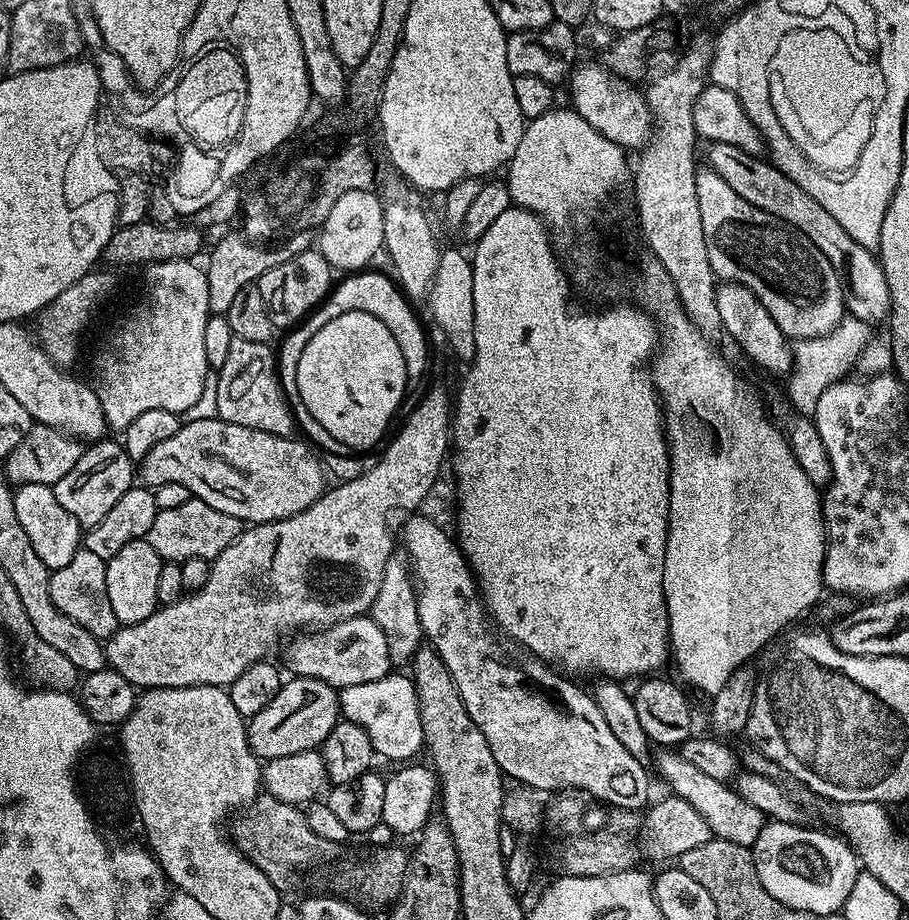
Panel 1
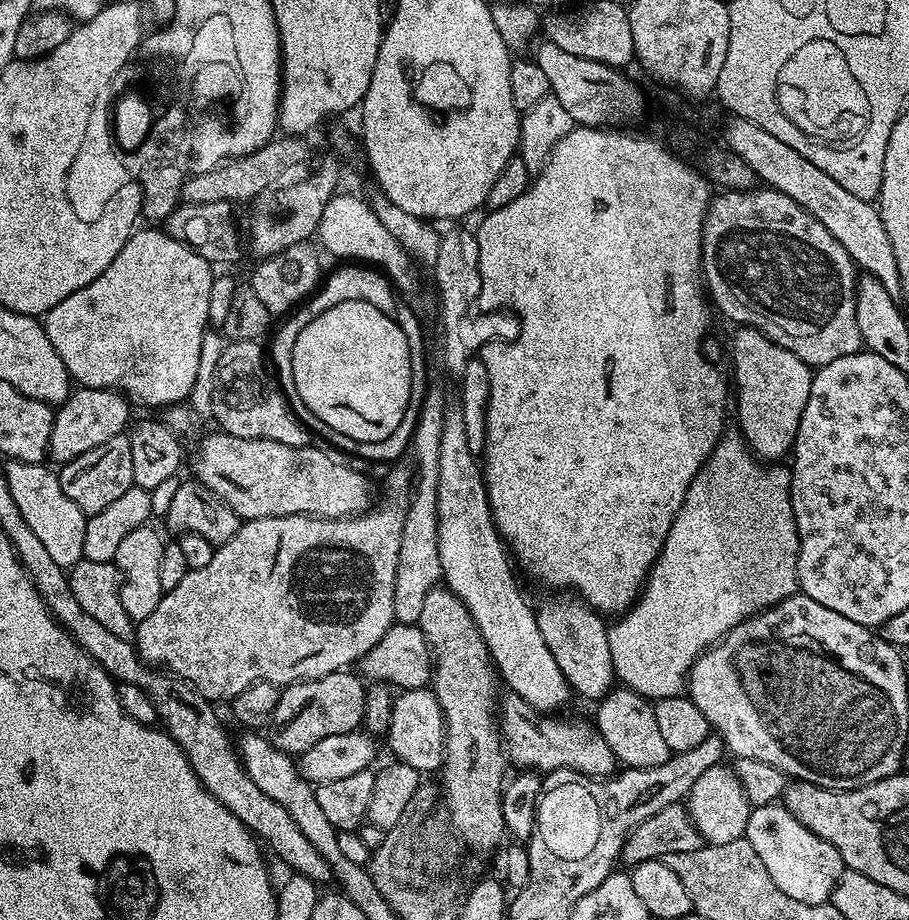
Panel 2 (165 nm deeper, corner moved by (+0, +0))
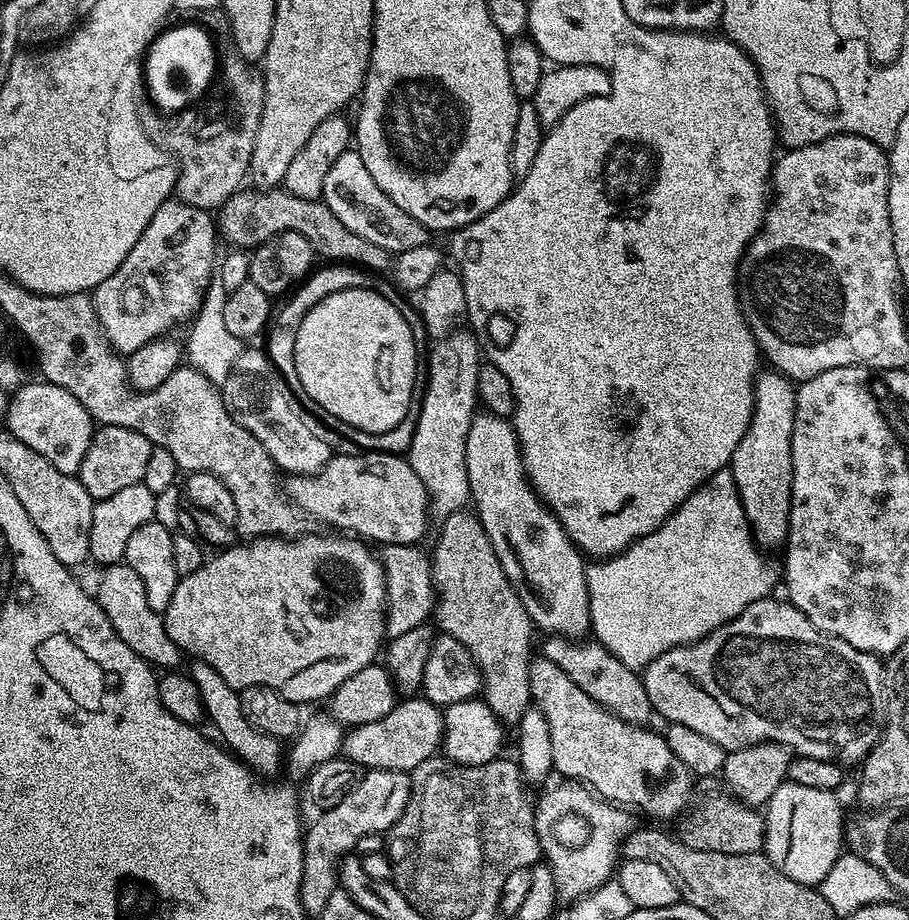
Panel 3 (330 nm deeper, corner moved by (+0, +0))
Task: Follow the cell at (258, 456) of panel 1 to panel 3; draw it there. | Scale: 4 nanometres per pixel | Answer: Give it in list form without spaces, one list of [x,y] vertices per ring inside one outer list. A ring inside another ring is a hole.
[[[362,451],[354,457],[333,456],[326,462],[320,472],[313,472],[306,476],[289,475],[282,484],[284,494],[300,509],[305,517],[313,516],[324,524],[329,524],[329,529],[339,530],[344,534],[351,534],[365,541],[377,540],[377,545],[385,544],[410,544],[419,545],[424,531],[430,521],[430,505],[426,488],[422,480],[408,464],[403,455],[394,452],[366,452]]]

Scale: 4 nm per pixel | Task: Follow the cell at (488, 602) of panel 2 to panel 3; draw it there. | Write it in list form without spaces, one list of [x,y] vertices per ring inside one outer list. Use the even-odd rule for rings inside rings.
[[[536,658],[528,665],[528,669],[531,703],[544,715],[550,726],[550,743],[554,749],[552,766],[557,773],[564,775],[561,777],[565,781],[585,785],[603,800],[619,804],[633,813],[645,812],[646,815],[653,816],[656,819],[653,821],[656,822],[675,821],[689,807],[690,797],[694,792],[693,777],[686,766],[682,766],[682,762],[674,758],[674,750],[670,750],[659,731],[651,732],[651,727],[627,724],[610,710],[594,702],[594,698],[585,694],[577,684],[570,682],[570,678],[566,678],[566,670],[562,670],[562,666],[554,666],[554,662]]]

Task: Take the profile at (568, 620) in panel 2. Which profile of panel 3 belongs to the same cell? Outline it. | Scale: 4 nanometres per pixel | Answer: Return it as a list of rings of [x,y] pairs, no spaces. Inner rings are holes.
[[[477,411],[472,418],[470,434],[466,434],[466,474],[468,475],[468,495],[474,505],[476,516],[502,562],[502,570],[514,586],[526,614],[530,614],[533,625],[544,634],[584,638],[592,627],[590,618],[590,598],[588,597],[588,569],[585,557],[576,543],[569,538],[552,509],[541,502],[528,475],[524,472],[524,463],[520,458],[520,443],[516,431],[512,429],[511,419],[496,416],[493,412]]]

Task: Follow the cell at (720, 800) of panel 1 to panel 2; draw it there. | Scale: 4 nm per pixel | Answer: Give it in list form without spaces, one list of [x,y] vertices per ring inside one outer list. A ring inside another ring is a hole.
[[[623,686],[613,687],[595,705],[594,727],[624,768],[662,766],[662,762],[666,762],[674,754],[662,739],[652,705],[653,701]]]

